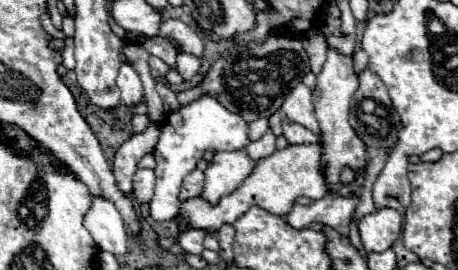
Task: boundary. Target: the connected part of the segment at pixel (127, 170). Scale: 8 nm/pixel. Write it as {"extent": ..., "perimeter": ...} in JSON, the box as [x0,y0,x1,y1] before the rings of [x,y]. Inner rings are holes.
{"extent":[113,123,159,193],"perimeter":[[[149,123],[149,127],[143,133],[133,135],[117,149],[113,161],[113,175],[117,179],[119,191],[131,193],[131,181],[133,173],[137,171],[137,161],[153,151],[157,137],[159,137],[159,123]]]}

